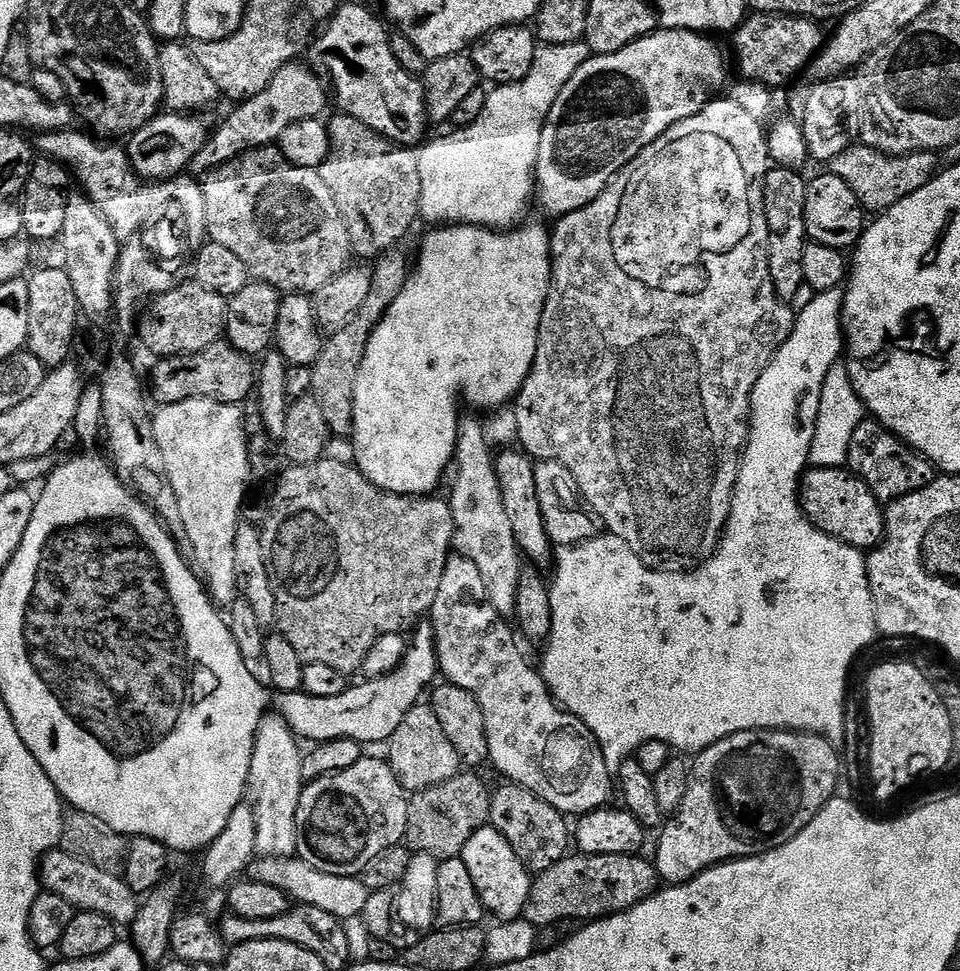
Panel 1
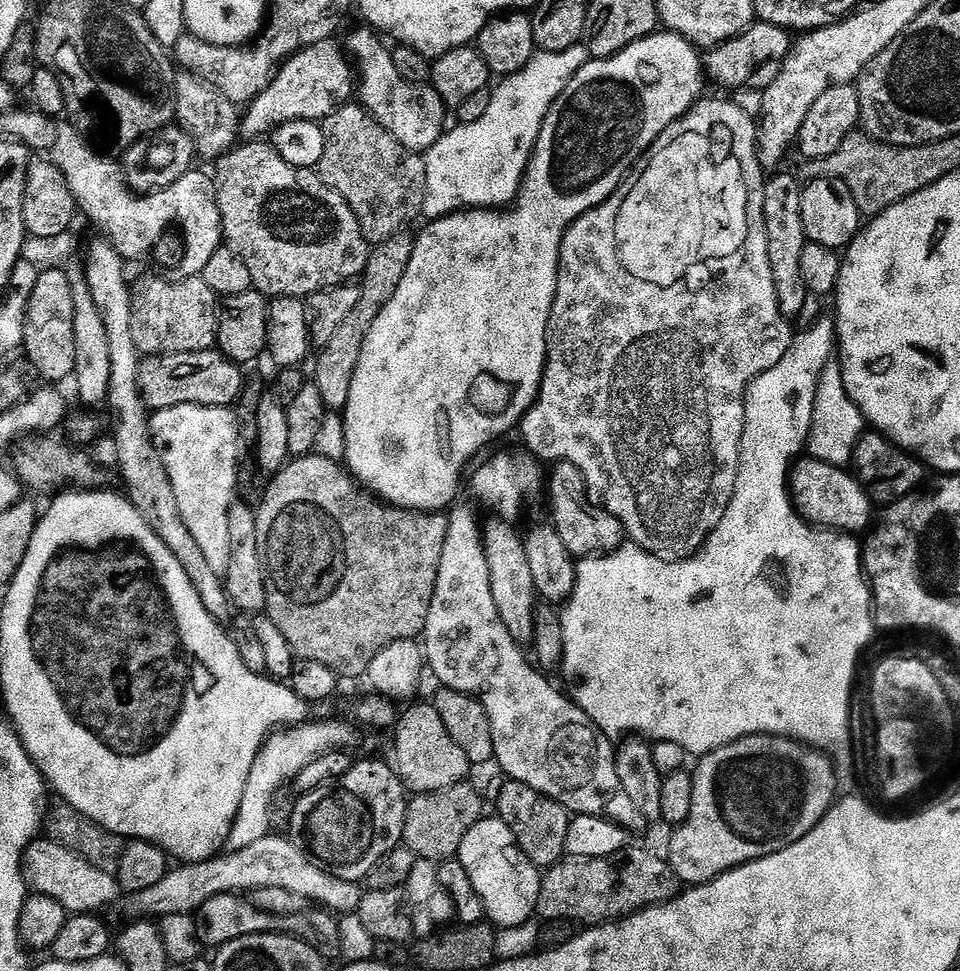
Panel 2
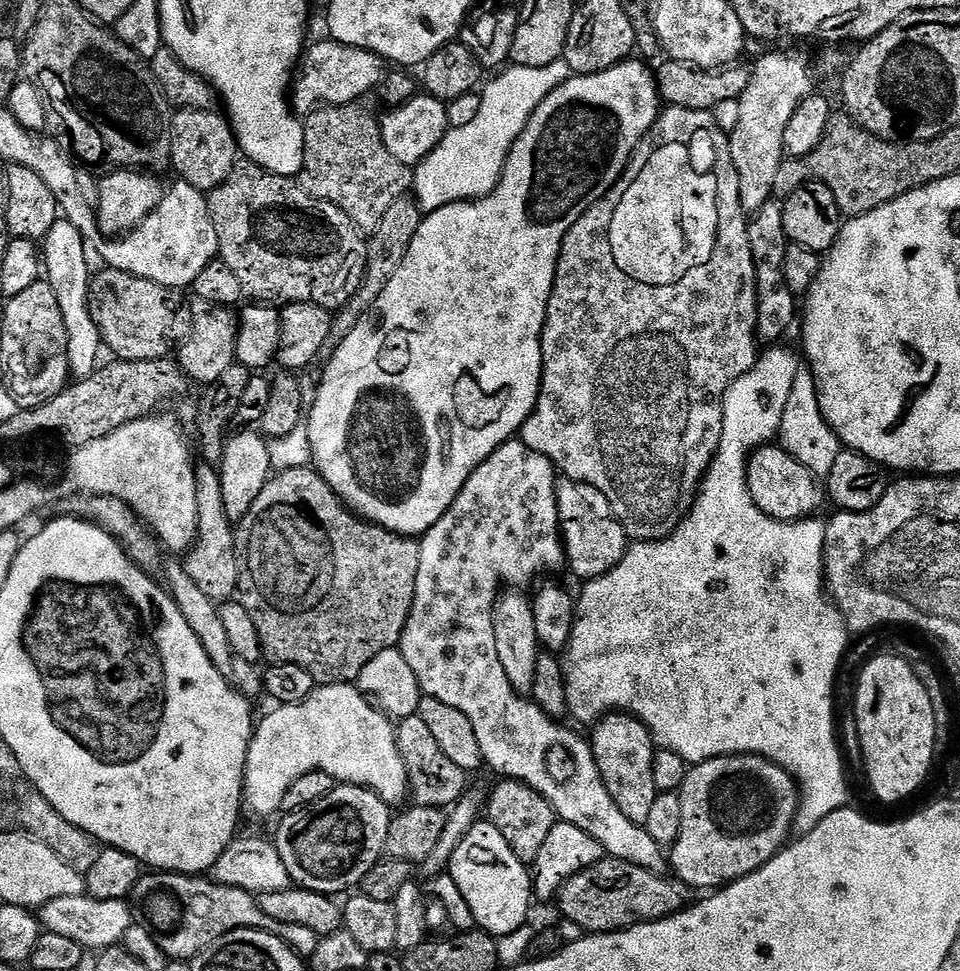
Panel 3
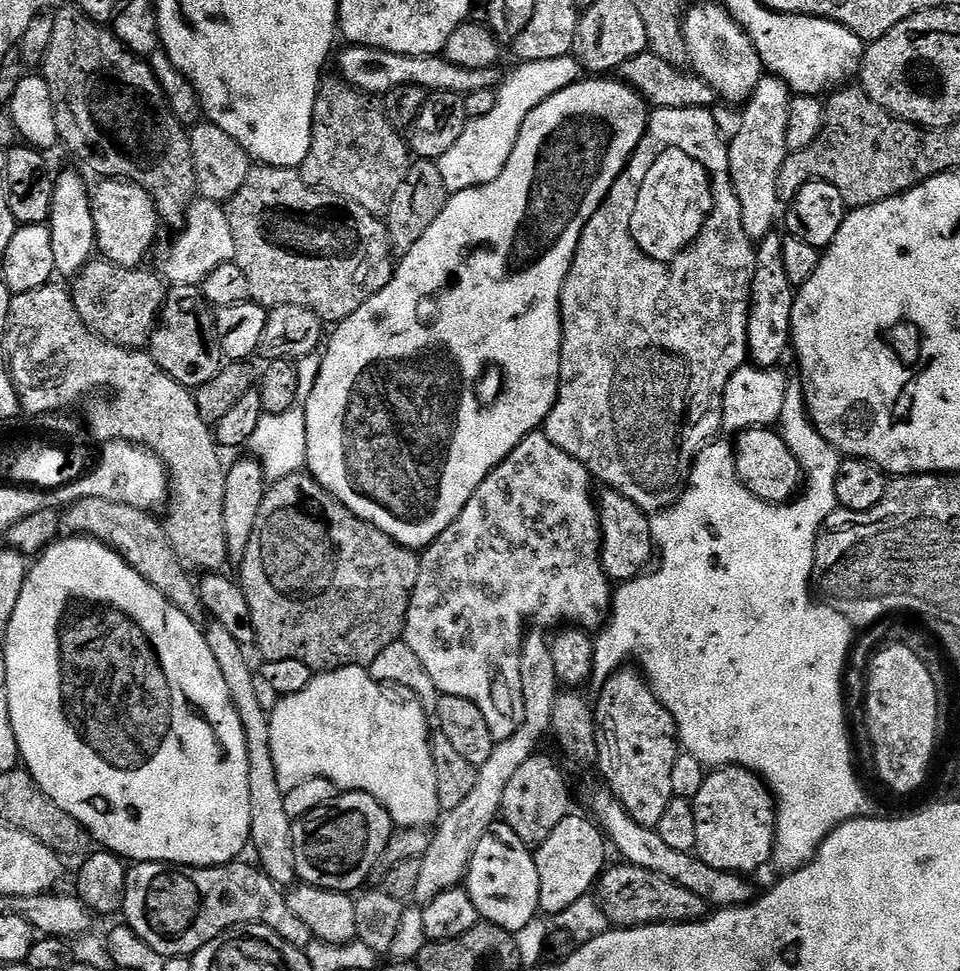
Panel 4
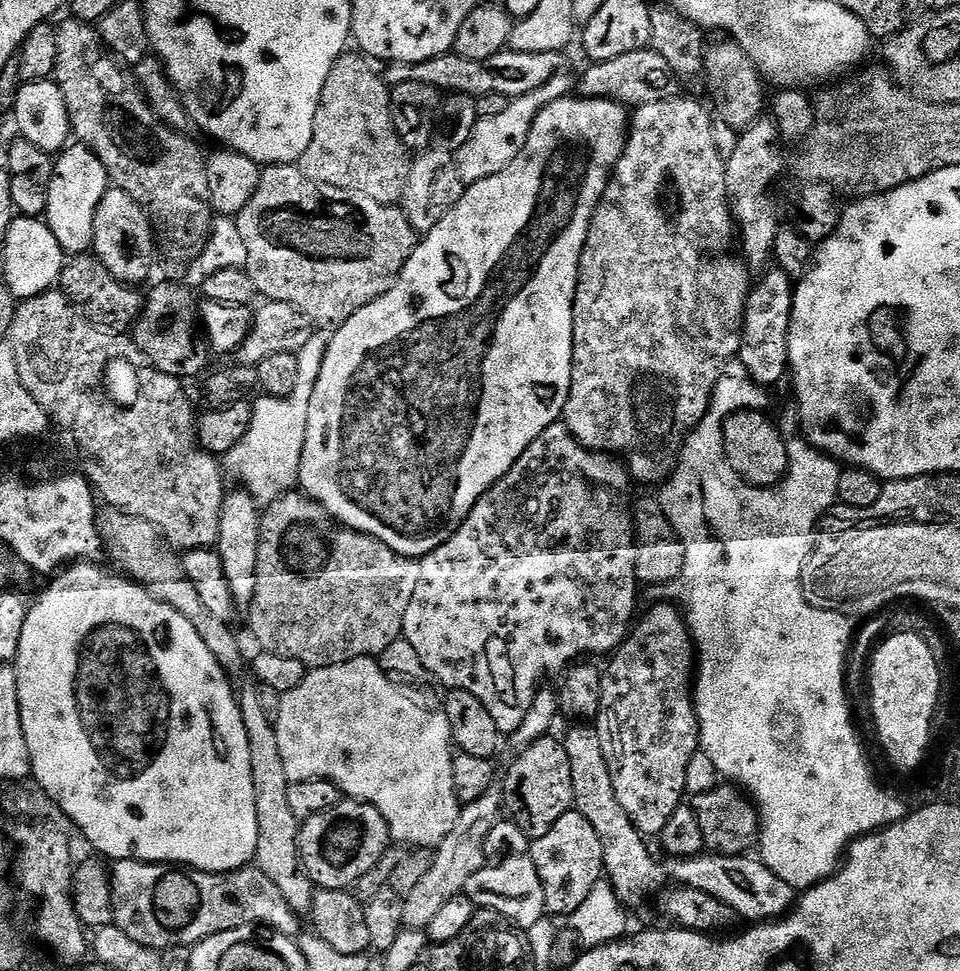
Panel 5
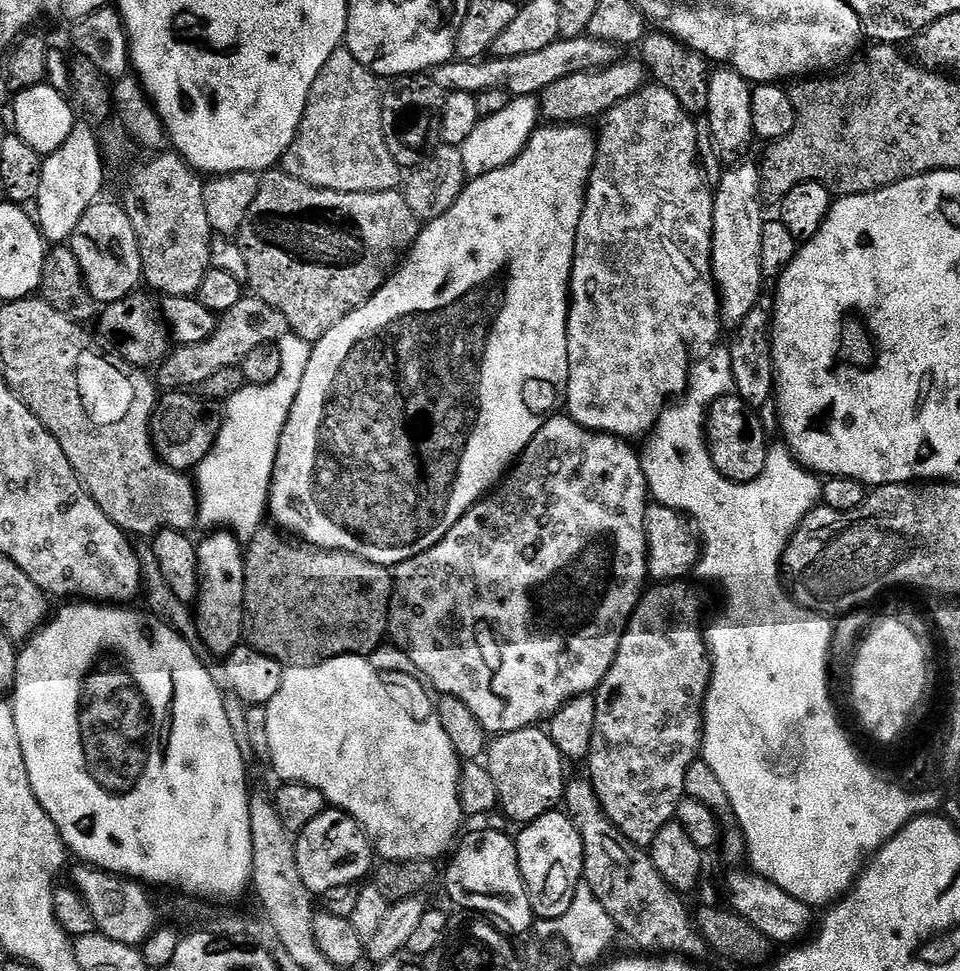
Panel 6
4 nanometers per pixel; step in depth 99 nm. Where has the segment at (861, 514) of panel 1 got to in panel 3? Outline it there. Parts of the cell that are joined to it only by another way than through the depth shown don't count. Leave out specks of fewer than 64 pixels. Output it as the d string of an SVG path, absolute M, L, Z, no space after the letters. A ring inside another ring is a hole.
M761 446L752 454L749 465L748 485L759 506L776 520L803 520L811 517L824 504L826 488L816 481L817 473L804 464L799 455L787 448ZM792 455L792 456L791 456Z

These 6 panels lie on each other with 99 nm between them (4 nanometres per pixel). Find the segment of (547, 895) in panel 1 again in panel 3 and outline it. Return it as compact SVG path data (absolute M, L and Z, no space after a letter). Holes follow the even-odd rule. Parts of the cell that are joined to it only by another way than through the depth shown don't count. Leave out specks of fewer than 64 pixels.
M602 858L594 866L582 870L574 878L568 880L558 896L560 908L568 920L584 927L590 934L602 932L621 932L623 928L633 928L639 924L652 924L656 920L664 920L689 907L694 896L693 889L683 884L675 875L664 876L663 871L655 872L649 868L638 866L634 862L626 862L615 858Z

